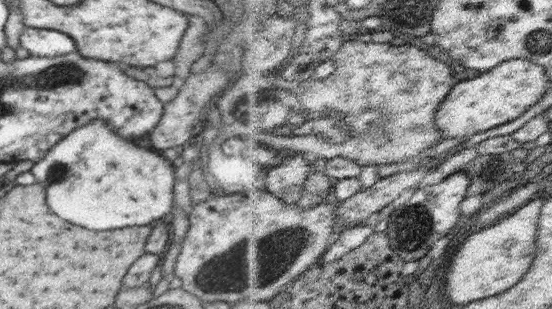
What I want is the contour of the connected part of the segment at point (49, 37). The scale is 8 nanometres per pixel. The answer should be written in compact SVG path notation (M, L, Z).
M25 26L20 40L20 45L33 56L51 58L71 54L75 50L75 42L67 34L53 32L53 30L37 30Z

